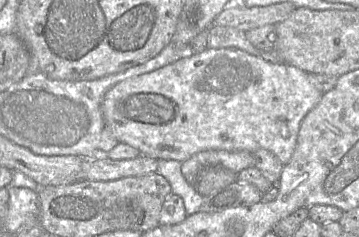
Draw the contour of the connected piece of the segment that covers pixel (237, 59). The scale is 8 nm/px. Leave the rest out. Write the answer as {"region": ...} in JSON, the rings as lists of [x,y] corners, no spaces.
{"region":[[[208,48],[198,54],[187,54],[177,61],[155,71],[119,82],[106,93],[101,105],[101,111],[105,123],[104,128],[109,128],[119,143],[130,145],[139,150],[142,155],[156,160],[176,160],[181,163],[194,154],[206,150],[246,150],[253,154],[256,150],[262,148],[272,152],[280,162],[285,165],[290,161],[294,152],[300,124],[303,118],[318,104],[322,94],[323,93],[310,81],[309,73],[292,65],[284,62],[266,62],[260,57],[253,56],[235,48]]]}

